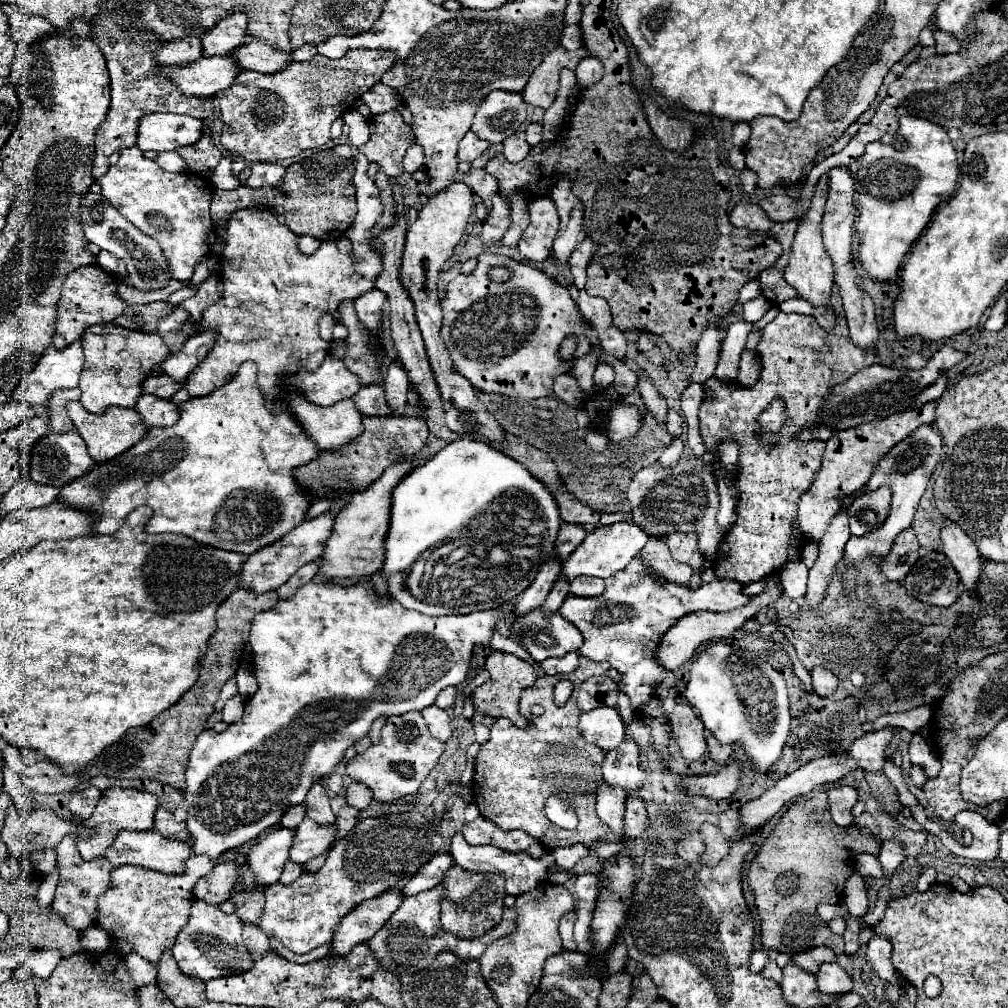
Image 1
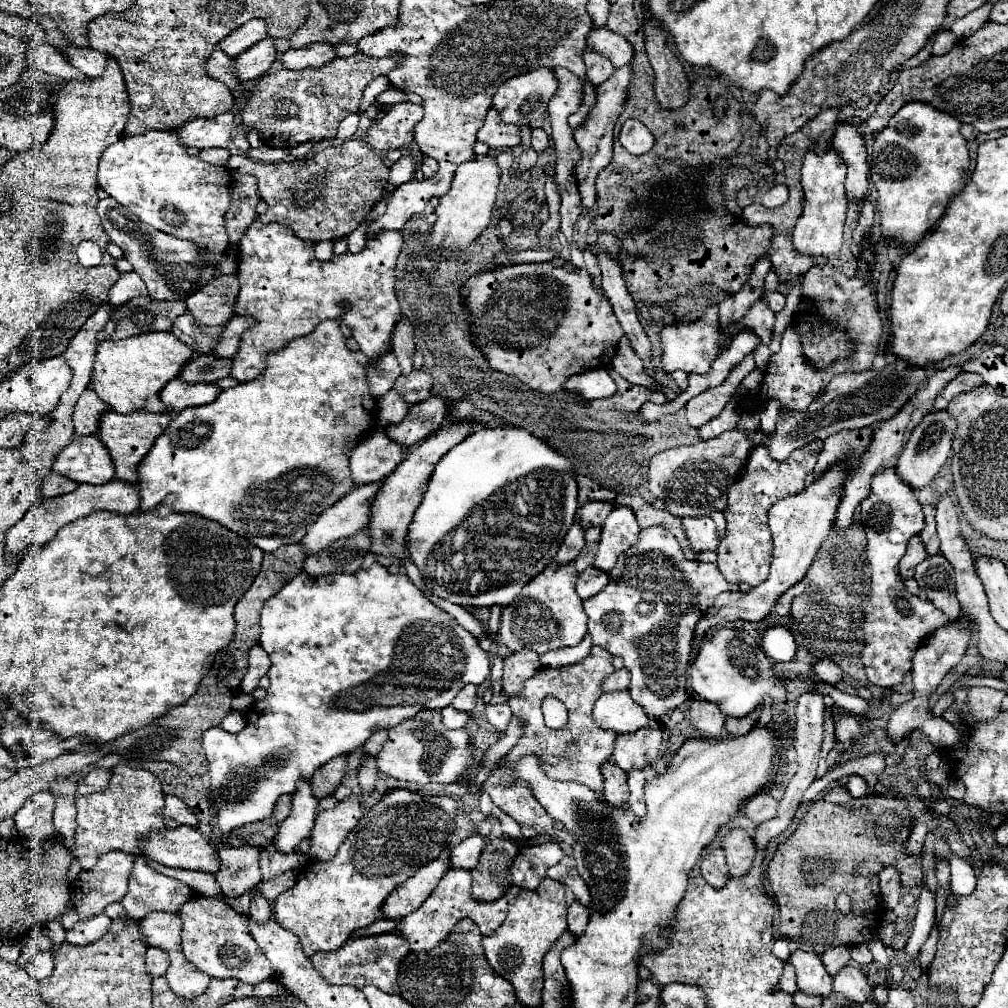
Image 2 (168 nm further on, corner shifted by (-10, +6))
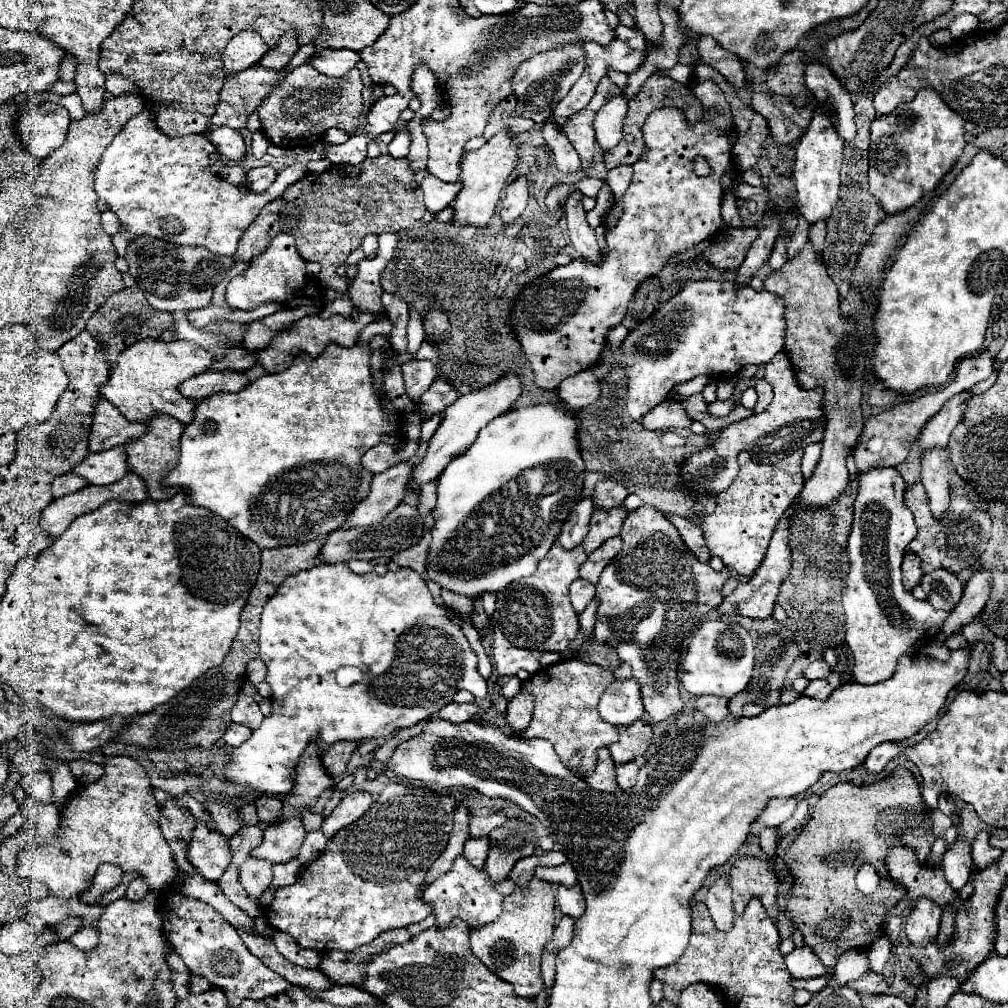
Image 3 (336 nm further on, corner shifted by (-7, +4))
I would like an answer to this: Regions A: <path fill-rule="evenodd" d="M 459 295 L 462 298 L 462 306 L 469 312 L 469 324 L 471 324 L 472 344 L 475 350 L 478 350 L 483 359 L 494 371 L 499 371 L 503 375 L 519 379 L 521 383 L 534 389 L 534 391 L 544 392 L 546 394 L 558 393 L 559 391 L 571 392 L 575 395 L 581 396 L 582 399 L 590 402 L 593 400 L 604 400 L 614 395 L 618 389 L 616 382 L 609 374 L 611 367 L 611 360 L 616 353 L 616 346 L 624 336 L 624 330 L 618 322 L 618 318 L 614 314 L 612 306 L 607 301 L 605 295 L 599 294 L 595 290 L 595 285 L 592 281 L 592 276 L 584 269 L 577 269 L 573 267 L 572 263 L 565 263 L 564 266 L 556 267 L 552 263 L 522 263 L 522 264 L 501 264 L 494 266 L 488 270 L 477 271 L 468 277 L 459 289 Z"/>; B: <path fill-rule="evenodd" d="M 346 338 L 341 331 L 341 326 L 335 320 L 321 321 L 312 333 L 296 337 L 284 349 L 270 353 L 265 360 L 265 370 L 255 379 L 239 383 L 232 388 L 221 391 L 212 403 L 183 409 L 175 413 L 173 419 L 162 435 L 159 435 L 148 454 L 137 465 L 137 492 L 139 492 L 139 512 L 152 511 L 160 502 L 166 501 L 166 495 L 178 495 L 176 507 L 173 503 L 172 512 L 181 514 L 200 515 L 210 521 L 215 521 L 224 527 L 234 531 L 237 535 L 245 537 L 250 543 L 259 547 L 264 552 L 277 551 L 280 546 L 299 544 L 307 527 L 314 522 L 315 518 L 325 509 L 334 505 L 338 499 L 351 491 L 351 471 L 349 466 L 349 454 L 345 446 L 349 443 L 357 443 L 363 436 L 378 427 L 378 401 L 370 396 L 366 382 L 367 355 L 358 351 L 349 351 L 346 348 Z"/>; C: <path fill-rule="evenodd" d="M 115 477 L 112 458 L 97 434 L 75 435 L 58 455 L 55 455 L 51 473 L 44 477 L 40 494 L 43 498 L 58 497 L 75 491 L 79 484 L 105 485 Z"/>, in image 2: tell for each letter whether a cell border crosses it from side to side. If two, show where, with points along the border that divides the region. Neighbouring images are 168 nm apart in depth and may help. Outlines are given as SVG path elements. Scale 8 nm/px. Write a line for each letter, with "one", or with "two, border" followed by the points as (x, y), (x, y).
A: two, border (608, 369), (606, 367), (597, 367), (576, 373), (564, 384), (565, 389)
B: one
C: two, border (51, 472), (62, 474), (79, 483)

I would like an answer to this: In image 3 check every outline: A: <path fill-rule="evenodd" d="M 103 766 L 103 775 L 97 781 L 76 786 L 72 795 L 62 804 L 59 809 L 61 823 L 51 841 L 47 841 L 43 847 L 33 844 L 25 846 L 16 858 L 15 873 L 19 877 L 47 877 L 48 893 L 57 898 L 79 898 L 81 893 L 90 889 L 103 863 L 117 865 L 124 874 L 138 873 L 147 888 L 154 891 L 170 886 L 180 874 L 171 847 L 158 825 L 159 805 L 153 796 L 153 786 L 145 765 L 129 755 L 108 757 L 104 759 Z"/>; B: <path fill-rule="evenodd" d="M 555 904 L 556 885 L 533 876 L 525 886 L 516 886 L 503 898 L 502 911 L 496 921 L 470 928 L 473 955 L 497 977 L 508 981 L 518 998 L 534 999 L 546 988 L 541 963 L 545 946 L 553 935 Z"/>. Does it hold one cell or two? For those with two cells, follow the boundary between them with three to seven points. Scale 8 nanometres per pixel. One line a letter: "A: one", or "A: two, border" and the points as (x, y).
A: one
B: one

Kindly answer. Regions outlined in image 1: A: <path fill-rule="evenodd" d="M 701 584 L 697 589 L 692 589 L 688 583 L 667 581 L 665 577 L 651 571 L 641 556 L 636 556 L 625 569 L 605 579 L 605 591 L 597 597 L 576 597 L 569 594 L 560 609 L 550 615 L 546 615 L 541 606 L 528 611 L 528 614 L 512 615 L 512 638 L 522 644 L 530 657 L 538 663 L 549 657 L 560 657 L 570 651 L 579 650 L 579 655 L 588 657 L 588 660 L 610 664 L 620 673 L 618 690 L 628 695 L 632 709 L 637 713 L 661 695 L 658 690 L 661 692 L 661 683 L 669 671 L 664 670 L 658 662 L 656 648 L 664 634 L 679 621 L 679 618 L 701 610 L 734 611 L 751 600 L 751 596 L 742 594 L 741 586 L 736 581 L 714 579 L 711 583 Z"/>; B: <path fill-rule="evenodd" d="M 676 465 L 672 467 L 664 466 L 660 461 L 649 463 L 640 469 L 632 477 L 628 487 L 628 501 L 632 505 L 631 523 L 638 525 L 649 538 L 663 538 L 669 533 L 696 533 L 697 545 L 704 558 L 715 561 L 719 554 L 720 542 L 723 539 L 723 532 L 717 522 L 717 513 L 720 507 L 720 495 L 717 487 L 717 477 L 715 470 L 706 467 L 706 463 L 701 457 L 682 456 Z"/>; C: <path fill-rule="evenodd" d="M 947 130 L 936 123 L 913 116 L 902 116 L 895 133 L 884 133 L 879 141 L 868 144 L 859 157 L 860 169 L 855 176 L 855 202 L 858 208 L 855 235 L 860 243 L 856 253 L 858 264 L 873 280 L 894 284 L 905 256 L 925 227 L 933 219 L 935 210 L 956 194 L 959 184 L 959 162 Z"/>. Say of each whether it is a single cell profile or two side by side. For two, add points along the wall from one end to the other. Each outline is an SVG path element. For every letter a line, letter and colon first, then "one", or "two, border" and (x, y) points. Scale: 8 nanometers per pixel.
A: two, border (559, 610), (582, 635), (582, 644), (579, 650)
B: one
C: one

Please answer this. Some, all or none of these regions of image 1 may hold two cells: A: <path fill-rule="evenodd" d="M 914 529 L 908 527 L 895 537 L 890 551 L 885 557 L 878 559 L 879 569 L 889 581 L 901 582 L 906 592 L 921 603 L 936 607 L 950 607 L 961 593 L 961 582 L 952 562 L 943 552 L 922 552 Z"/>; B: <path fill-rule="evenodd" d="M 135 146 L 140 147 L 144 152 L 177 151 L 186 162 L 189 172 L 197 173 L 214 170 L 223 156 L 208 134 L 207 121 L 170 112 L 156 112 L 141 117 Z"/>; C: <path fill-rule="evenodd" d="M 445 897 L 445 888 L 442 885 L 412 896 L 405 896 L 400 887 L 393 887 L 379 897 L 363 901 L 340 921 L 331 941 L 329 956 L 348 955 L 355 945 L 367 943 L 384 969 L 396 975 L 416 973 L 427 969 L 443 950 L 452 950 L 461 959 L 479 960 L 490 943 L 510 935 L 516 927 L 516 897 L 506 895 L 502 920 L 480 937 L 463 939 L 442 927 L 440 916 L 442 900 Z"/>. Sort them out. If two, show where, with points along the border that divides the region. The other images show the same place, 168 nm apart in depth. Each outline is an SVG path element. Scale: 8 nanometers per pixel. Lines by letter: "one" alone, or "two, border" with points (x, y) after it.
A: two, border (921, 553), (910, 568), (901, 582)
B: two, border (207, 133), (193, 144), (180, 146), (176, 150)
C: two, border (405, 896), (397, 909), (367, 942)

